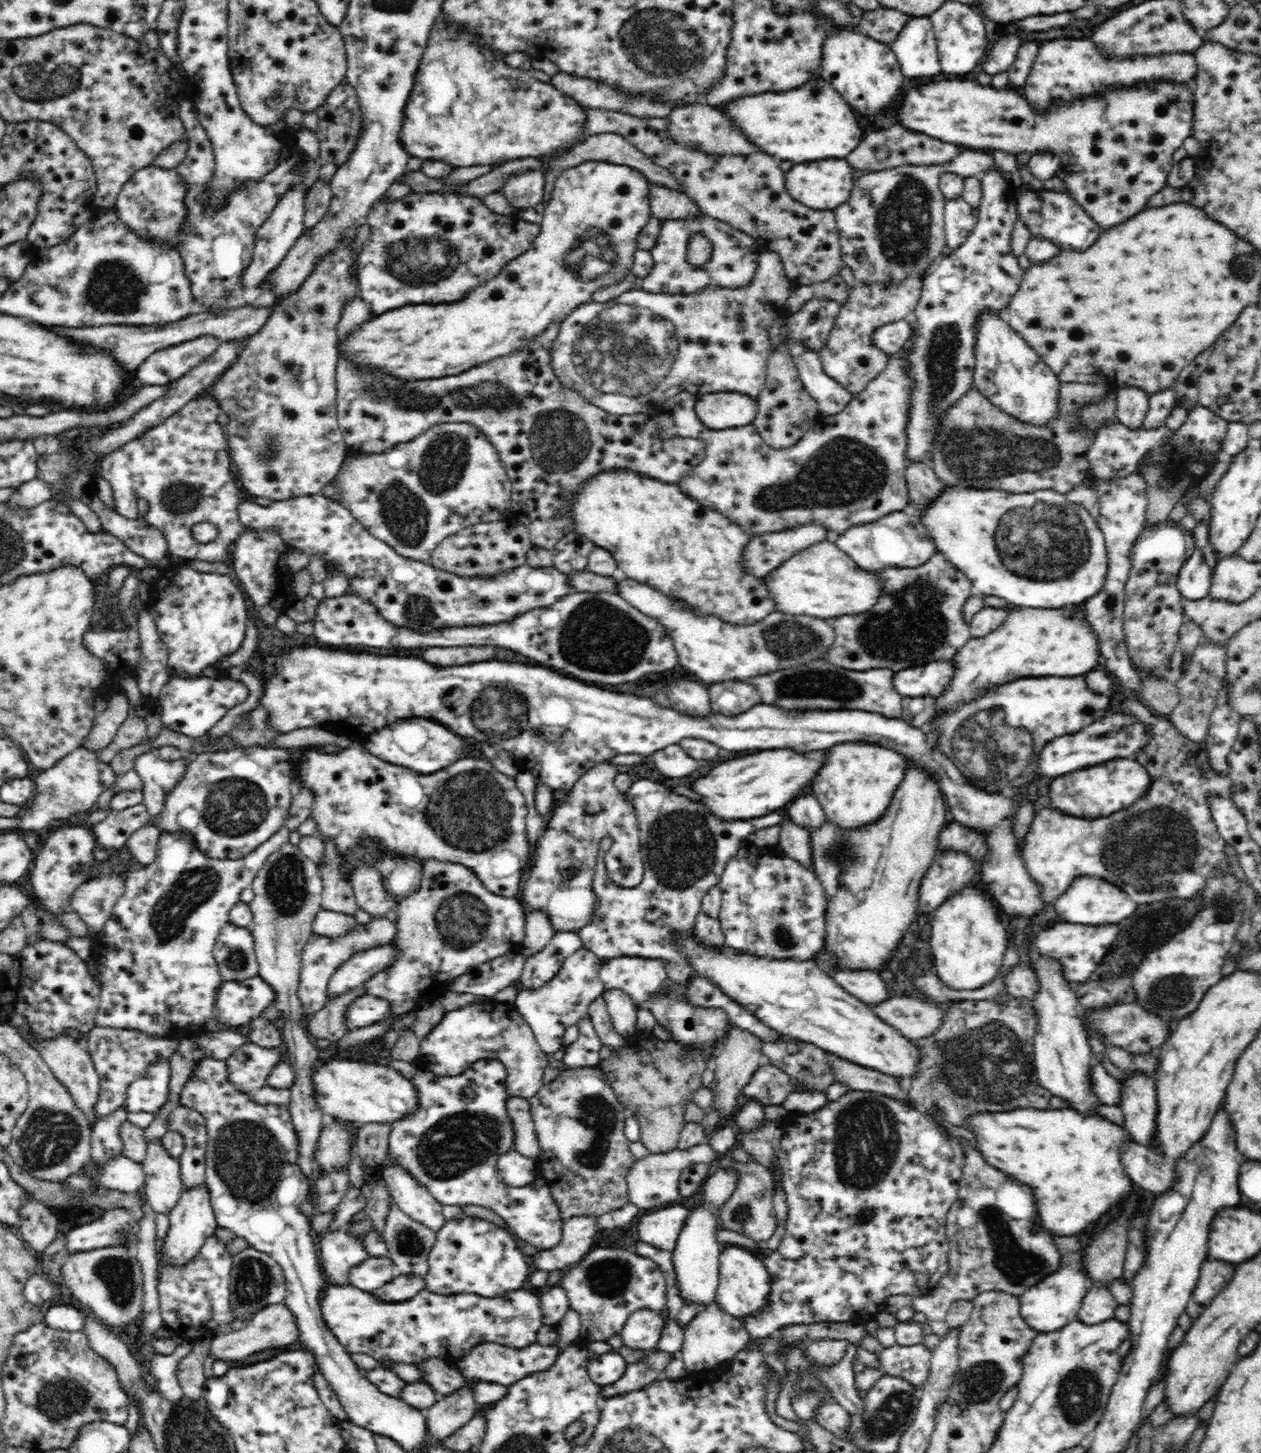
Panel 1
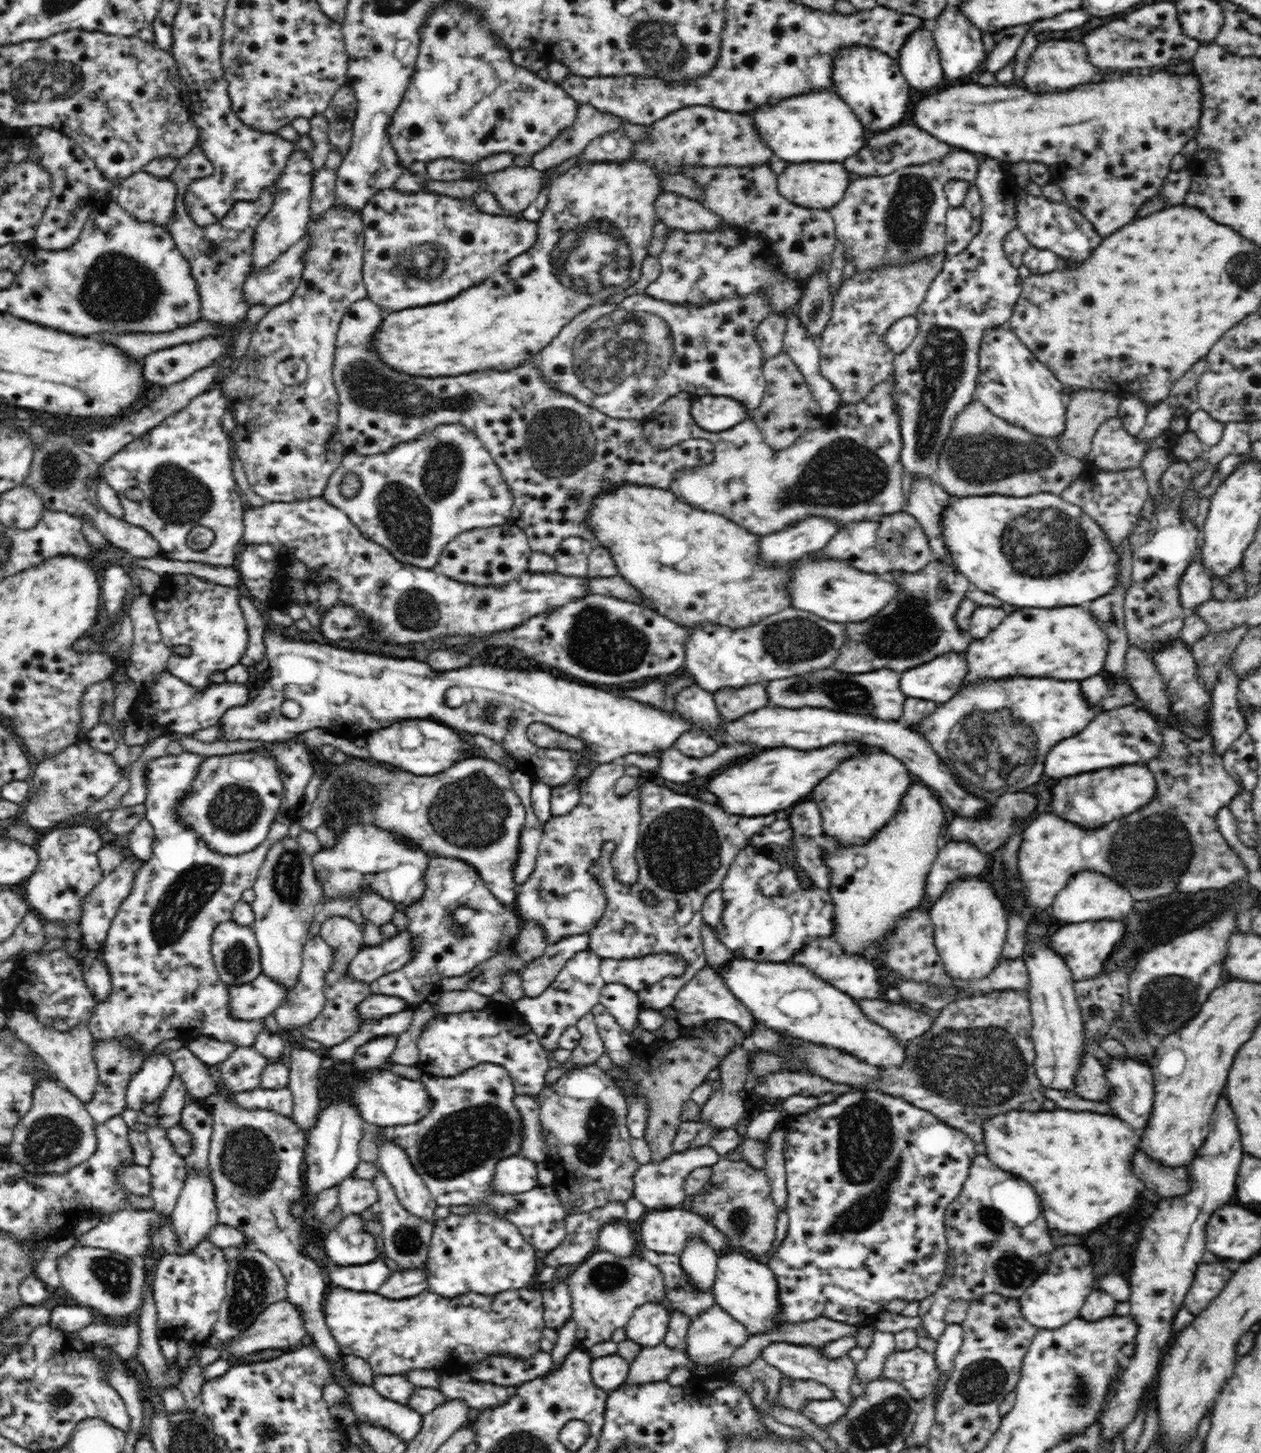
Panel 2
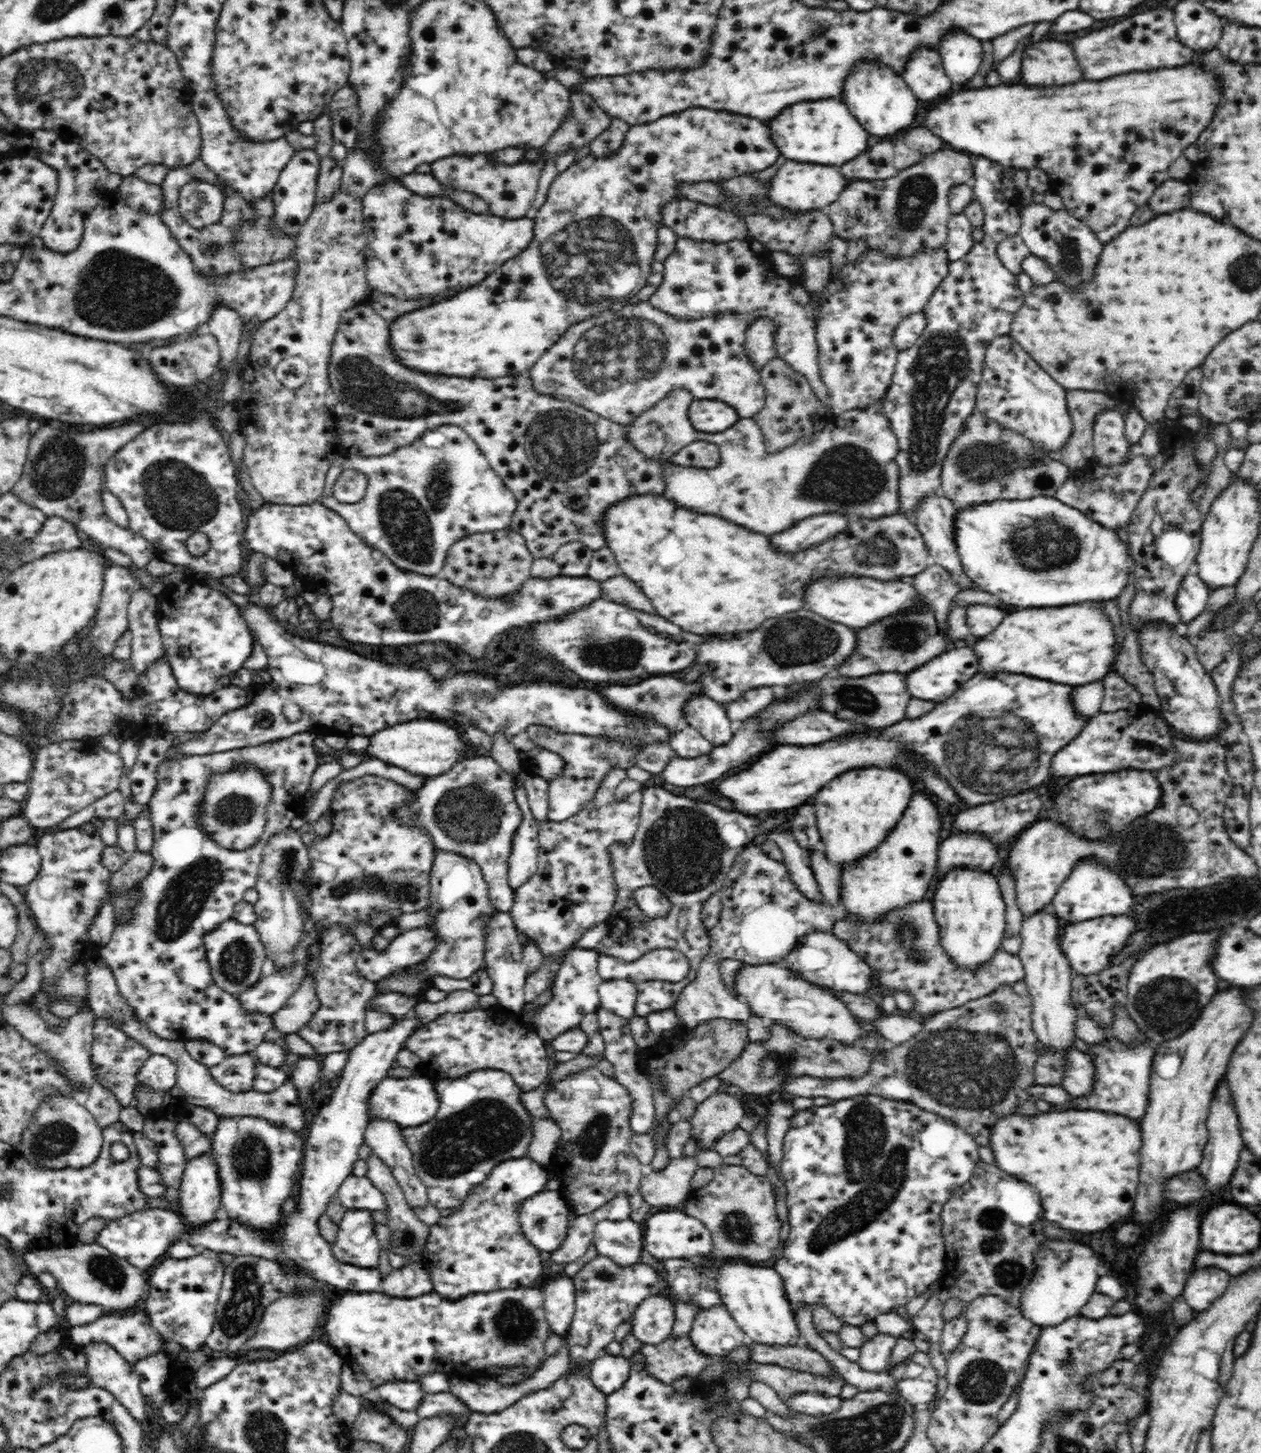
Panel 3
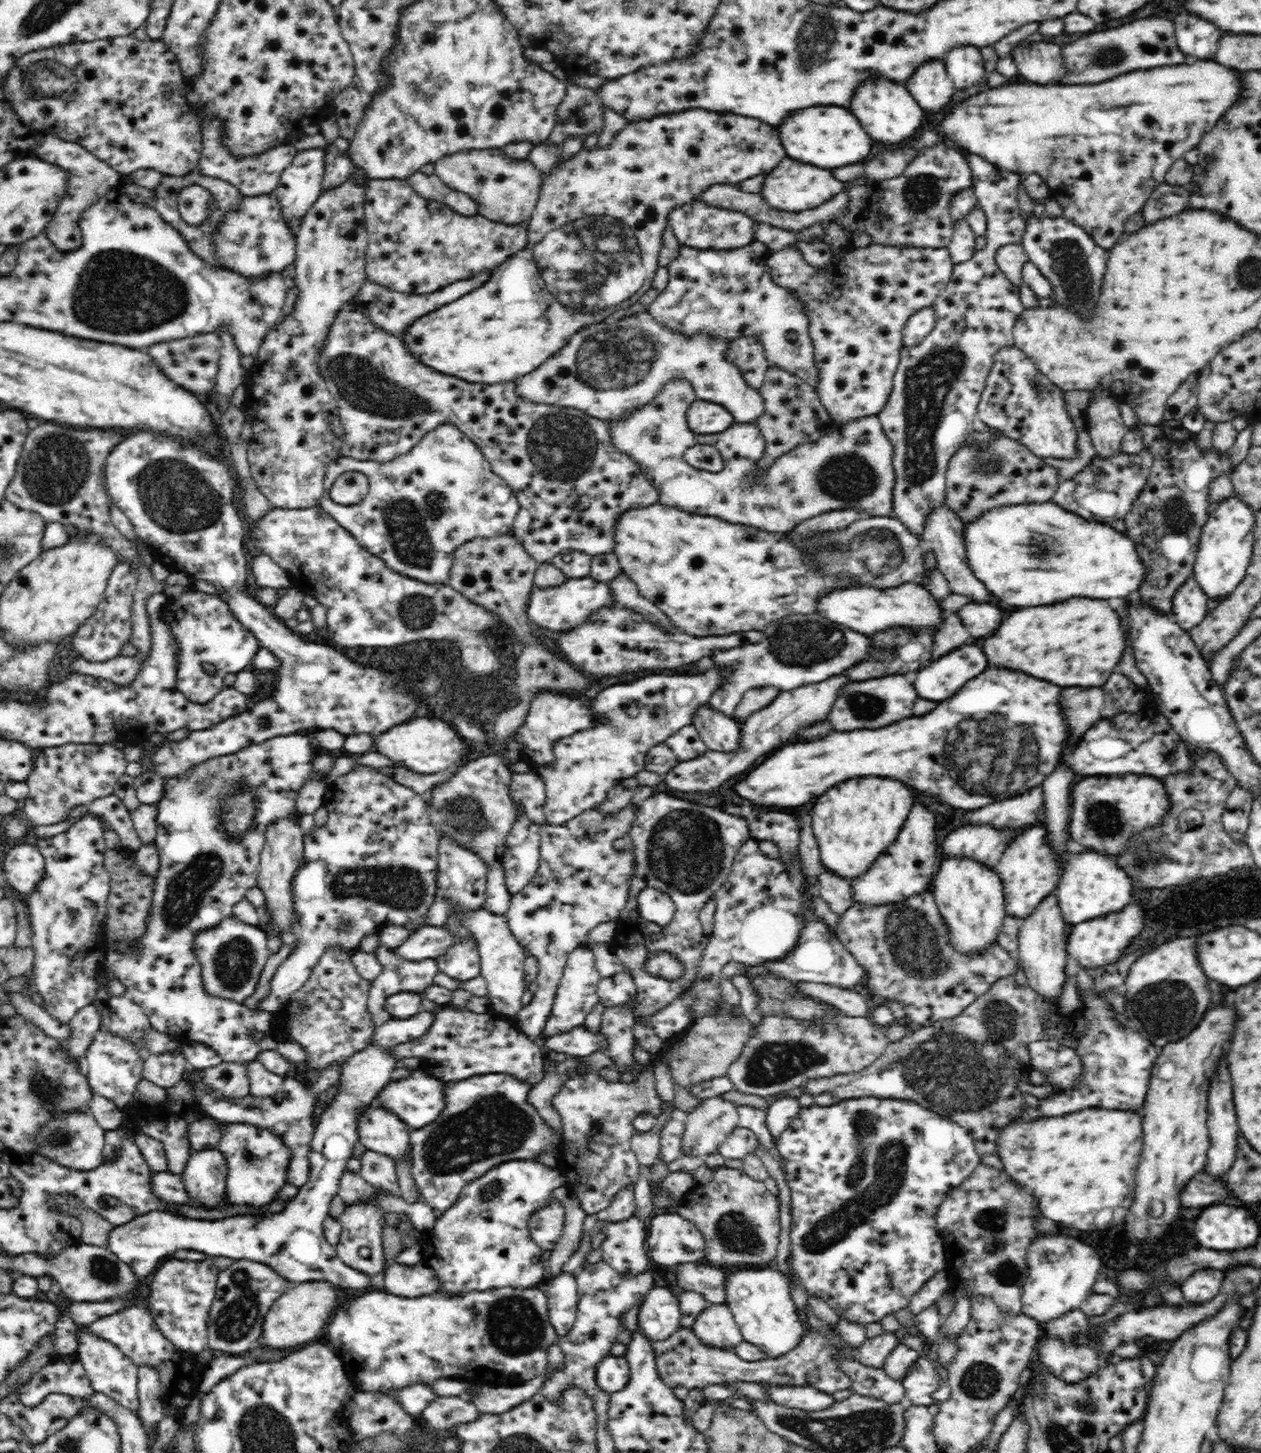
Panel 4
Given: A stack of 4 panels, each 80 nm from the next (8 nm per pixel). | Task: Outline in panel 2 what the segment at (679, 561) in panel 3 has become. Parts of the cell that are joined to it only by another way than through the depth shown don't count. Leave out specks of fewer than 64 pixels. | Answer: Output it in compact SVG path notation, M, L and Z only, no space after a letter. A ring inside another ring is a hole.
M626 483L613 493L604 493L593 500L593 507L588 515L588 522L601 546L609 550L613 557L613 562L618 568L618 574L622 575L632 586L640 590L644 598L652 602L652 606L656 607L658 614L669 618L680 626L690 628L698 627L702 623L718 623L718 625L732 630L745 629L760 623L763 618L776 614L781 610L790 609L790 602L786 601L786 594L782 594L782 590L778 590L778 586L782 586L782 582L786 582L786 570L790 570L790 566L795 566L794 562L798 562L798 560L791 560L791 562L779 566L768 565L766 560L761 558L761 552L759 551L760 536L750 534L748 530L742 530L742 526L738 526L738 524L721 514L703 511L689 503L685 503L669 488ZM902 510L894 514L887 514L878 521L854 521L841 529L821 548L830 550L830 558L846 558L850 566L856 567L865 573L881 575L889 578L894 571L916 573L923 570L930 562L936 560L933 551L930 550L929 539L926 538L925 530L918 524L917 518Z

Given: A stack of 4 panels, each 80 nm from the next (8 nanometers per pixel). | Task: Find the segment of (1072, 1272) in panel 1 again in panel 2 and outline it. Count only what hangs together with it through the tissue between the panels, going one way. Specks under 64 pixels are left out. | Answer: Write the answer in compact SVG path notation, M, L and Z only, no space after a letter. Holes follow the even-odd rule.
M1060 1246L1048 1254L1049 1268L1019 1297L1021 1315L1040 1329L1054 1330L1065 1326L1079 1317L1086 1296L1092 1290L1082 1290L1094 1286L1094 1270L1088 1266L1090 1254L1082 1246Z

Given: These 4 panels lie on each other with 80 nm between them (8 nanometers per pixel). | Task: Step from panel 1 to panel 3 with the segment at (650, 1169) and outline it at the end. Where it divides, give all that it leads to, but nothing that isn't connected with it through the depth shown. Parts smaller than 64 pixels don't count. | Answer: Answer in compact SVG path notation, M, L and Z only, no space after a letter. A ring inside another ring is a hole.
M713 1149L698 1150L695 1157L672 1159L661 1171L653 1171L641 1178L639 1192L651 1206L676 1206L681 1204L689 1194L691 1180L697 1168L720 1166L723 1156Z

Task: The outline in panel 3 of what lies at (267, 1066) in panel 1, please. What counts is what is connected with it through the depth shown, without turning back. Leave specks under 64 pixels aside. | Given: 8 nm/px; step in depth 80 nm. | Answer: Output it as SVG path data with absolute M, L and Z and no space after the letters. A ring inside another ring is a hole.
M254 1054L228 1056L220 1064L208 1067L208 1071L210 1077L226 1090L245 1093L252 1090L257 1063Z

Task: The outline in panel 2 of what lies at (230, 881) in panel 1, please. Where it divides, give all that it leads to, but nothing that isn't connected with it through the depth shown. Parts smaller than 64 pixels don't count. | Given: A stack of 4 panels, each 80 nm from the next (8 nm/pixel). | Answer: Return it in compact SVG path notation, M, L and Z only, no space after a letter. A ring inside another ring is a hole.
M299 735L290 738L290 740L278 741L273 746L262 746L262 754L266 754L266 750L274 750L274 754L278 754L278 766L282 766L282 778L286 778L286 798L282 798L282 806L286 806L286 814L282 814L282 818L278 818L278 822L274 822L274 830L270 830L270 834L265 839L266 842L262 842L257 848L254 848L248 854L244 856L238 856L238 858L226 858L224 854L210 854L210 847L202 846L202 838L199 837L194 830L186 824L180 821L180 818L176 817L176 808L180 806L180 800L188 794L191 790L191 784L194 783L195 776L199 774L200 764L208 757L203 754L196 754L195 752L184 750L178 755L166 755L157 759L151 759L147 763L147 798L145 802L145 818L151 822L155 833L155 840L152 850L152 856L144 862L140 867L140 870L135 874L133 886L131 887L131 893L127 895L122 902L119 910L117 911L114 920L110 925L109 933L103 941L99 952L103 961L108 967L111 978L111 994L107 996L107 999L103 1003L96 1005L93 1015L88 1022L90 1032L93 1034L93 1042L95 1044L103 1043L104 1041L118 1041L118 1043L125 1046L131 1054L139 1054L139 1058L147 1058L152 1055L152 1051L161 1042L168 1039L181 1039L184 1038L184 1034L197 1034L197 1036L210 1037L214 1040L218 1040L224 1043L232 1043L237 1048L250 1048L254 1046L259 1034L266 1028L264 1020L258 1018L253 1021L240 1021L239 1018L231 1016L231 1008L228 1001L228 987L226 983L222 982L222 979L218 976L217 967L214 966L212 953L210 953L210 946L212 945L212 938L214 929L227 921L232 921L232 914L234 912L234 906L238 902L243 900L243 892L250 888L253 888L256 877L262 868L262 864L265 861L265 856L269 853L269 850L277 844L279 841L284 840L289 836L290 824L292 824L296 814L299 811L301 802L304 800L305 788L309 784L314 774L314 755L315 750L310 748Z

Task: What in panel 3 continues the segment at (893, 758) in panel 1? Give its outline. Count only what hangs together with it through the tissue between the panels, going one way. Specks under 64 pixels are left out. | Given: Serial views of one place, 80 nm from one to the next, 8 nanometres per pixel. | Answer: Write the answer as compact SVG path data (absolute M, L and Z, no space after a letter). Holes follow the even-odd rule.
M894 768L850 770L834 778L812 799L826 859L842 868L853 865L866 854L878 850L902 818L912 796L912 782L902 774L902 770Z

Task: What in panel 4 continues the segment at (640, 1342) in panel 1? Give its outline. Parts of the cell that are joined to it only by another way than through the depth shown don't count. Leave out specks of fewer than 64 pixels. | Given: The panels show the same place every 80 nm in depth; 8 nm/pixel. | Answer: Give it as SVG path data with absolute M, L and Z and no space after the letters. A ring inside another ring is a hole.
M658 1285L649 1291L638 1314L639 1334L650 1341L670 1338L680 1328L679 1292L673 1286Z

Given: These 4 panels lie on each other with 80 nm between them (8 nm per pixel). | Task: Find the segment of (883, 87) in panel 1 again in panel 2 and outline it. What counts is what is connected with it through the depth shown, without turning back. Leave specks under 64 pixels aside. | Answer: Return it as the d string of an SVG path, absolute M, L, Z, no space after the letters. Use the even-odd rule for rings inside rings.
M860 43L852 44L836 52L831 70L835 92L854 110L854 114L858 114L858 120L864 124L864 128L872 132L884 132L906 120L907 110L910 110L912 89L901 73L899 63L889 55L875 47L866 47Z

